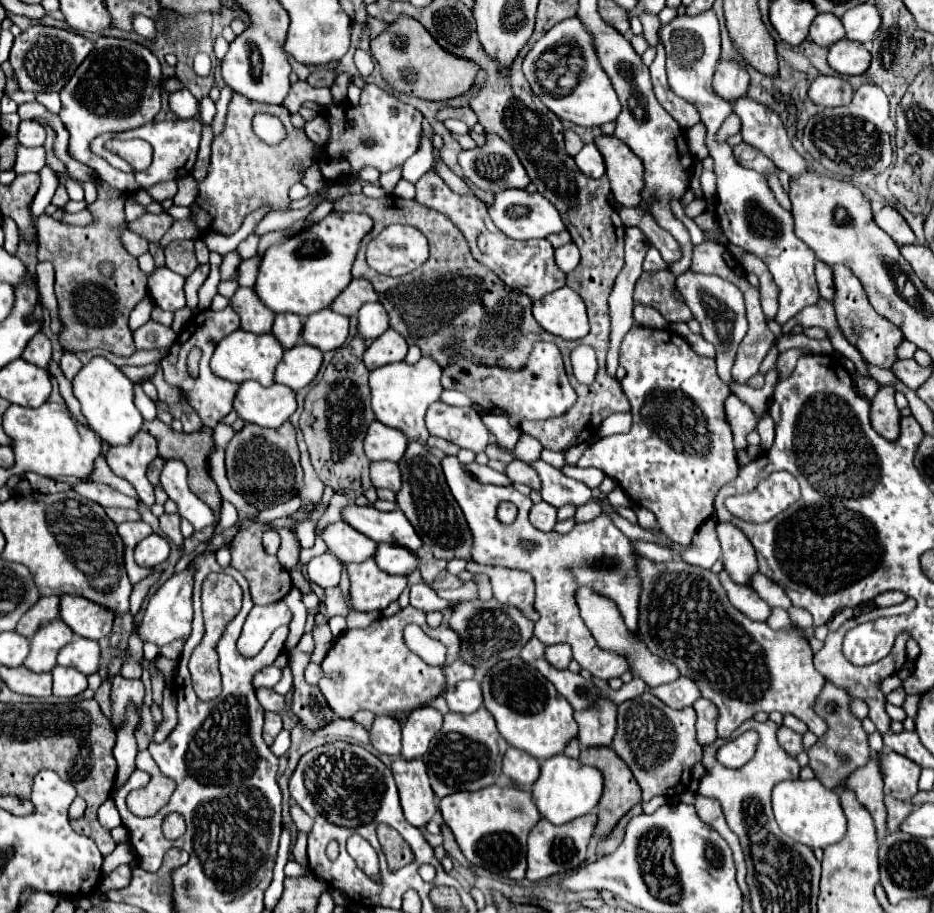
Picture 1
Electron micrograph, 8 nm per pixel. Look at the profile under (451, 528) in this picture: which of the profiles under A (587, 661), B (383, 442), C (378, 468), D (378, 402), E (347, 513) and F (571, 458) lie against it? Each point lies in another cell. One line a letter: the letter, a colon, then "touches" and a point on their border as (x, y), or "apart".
A: touches (459, 507)
B: touches (403, 452)
C: touches (401, 476)
D: touches (417, 441)
E: touches (412, 525)
F: apart

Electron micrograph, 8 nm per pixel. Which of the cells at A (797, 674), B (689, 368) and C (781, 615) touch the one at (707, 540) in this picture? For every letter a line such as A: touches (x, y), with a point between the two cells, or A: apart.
A: touches (693, 564)
B: touches (697, 528)
C: apart

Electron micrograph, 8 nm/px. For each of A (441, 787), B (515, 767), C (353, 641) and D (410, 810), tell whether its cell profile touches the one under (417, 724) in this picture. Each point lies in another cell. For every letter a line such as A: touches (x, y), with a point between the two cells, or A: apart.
A: touches (433, 736)
B: apart
C: touches (416, 709)
D: touches (410, 759)

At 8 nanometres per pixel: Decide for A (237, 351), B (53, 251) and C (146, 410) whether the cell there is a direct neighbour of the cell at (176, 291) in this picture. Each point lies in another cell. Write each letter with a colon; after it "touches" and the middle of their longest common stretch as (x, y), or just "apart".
A: apart
B: touches (146, 285)
C: apart

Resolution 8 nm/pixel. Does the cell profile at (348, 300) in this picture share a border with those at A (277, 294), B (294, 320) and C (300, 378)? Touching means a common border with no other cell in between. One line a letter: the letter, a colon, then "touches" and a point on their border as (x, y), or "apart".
A: touches (341, 292)
B: apart
C: apart

